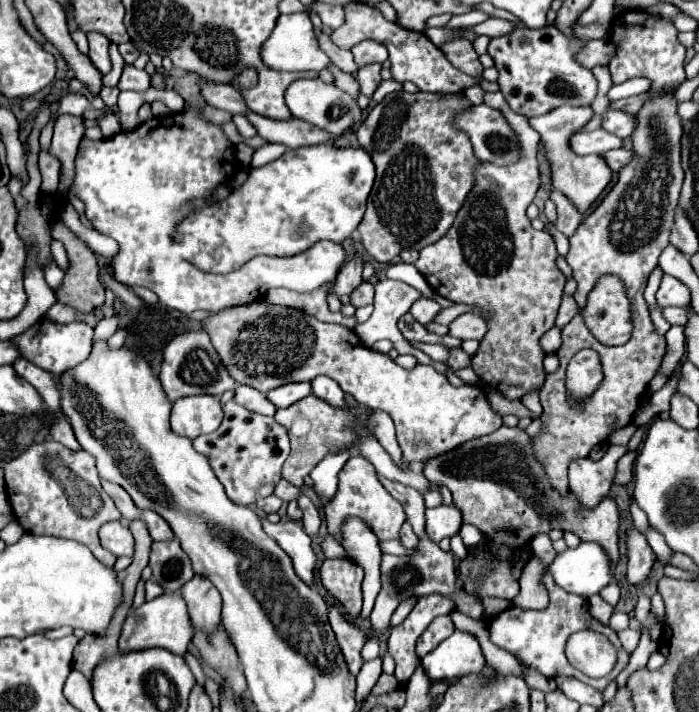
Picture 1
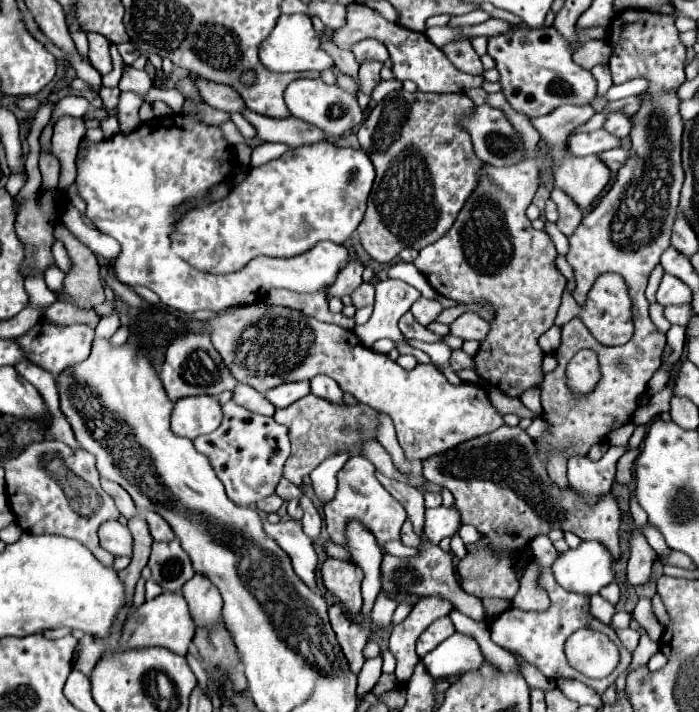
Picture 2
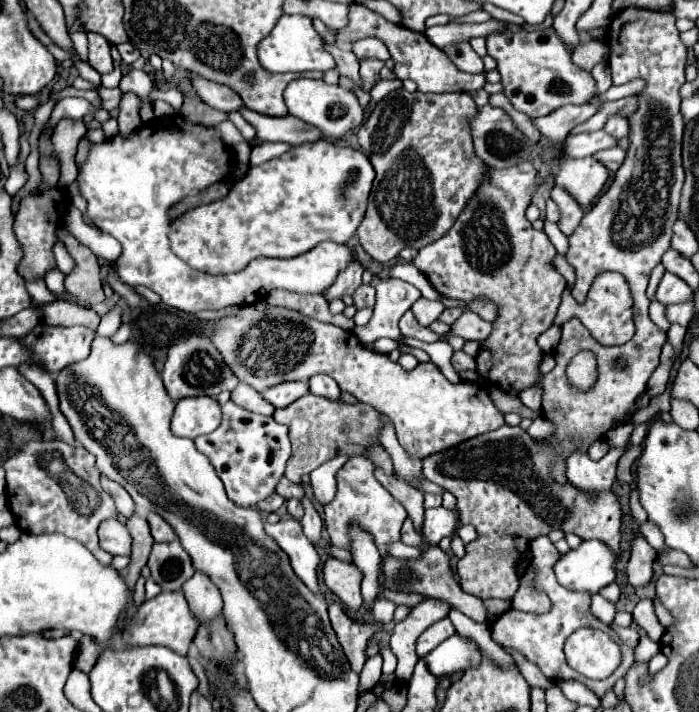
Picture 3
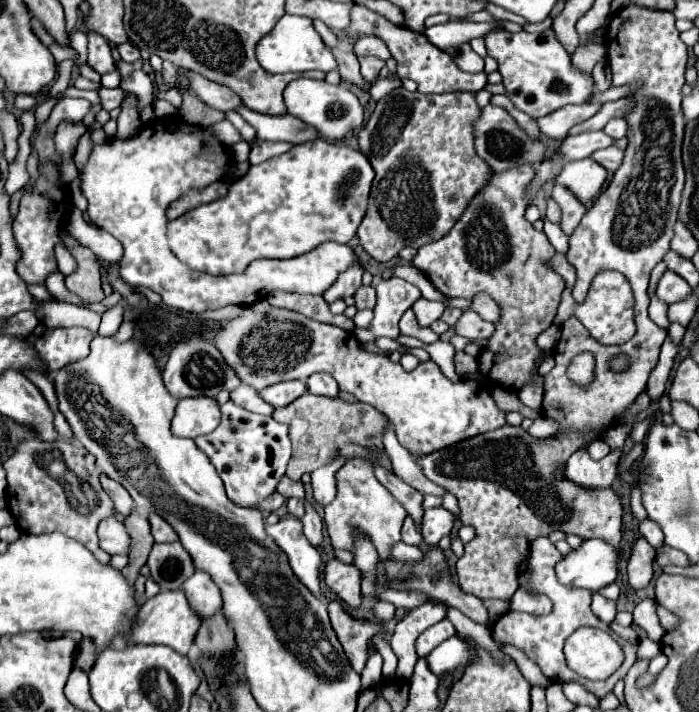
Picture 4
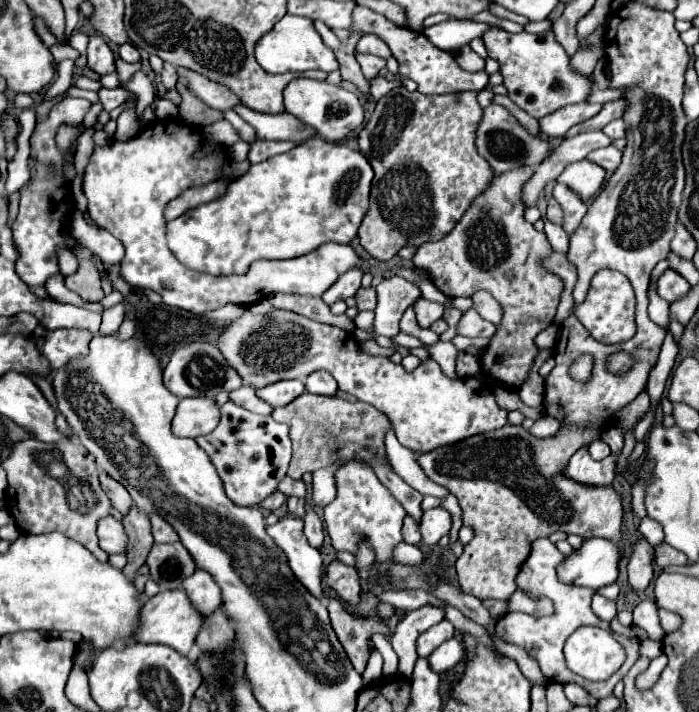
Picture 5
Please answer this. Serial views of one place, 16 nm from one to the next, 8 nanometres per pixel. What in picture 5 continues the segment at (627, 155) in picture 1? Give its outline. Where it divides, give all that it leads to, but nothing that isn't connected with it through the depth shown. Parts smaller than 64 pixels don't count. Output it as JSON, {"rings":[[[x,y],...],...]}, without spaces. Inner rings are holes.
{"rings":[[[610,146],[610,148],[600,148],[600,150],[594,150],[590,156],[590,160],[594,160],[596,164],[600,164],[608,174],[612,174],[618,166],[620,166],[620,160],[622,160],[622,150],[616,148],[616,146]]]}

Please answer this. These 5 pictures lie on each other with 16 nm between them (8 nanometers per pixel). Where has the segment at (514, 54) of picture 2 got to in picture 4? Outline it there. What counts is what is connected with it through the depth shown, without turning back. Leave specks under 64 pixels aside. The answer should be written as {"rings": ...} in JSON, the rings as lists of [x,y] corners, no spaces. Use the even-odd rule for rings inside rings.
{"rings":[[[554,30],[544,32],[490,32],[486,38],[488,56],[492,56],[502,74],[502,84],[506,88],[506,96],[512,100],[512,104],[526,112],[532,118],[546,116],[560,106],[566,104],[584,104],[590,102],[594,92],[594,78],[586,72],[580,72],[562,42],[556,38]]]}

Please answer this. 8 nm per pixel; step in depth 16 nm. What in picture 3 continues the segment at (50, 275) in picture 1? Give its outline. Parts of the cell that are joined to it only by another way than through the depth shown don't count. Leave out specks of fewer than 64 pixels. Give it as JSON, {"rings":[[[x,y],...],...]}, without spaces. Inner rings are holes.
{"rings":[[[52,268],[52,272],[48,272],[48,276],[44,280],[46,280],[48,290],[52,294],[56,294],[56,298],[64,298],[66,296],[66,292],[64,292],[64,274],[58,268]]]}

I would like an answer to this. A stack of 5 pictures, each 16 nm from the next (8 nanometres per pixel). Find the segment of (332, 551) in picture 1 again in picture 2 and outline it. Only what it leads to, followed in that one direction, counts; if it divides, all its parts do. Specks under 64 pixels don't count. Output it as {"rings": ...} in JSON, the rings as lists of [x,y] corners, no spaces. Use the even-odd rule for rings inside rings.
{"rings":[[[331,539],[325,543],[325,550],[328,558],[340,560],[351,560],[349,553],[344,547],[338,546]]]}

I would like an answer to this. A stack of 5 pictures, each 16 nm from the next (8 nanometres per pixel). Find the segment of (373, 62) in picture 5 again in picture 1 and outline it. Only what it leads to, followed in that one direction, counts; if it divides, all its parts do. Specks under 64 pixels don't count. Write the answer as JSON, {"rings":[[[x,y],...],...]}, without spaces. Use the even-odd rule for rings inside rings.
{"rings":[[[370,64],[370,66],[360,68],[358,74],[356,74],[356,78],[358,78],[358,84],[360,84],[360,92],[370,98],[374,94],[374,90],[378,88],[378,84],[382,82],[380,64]]]}

